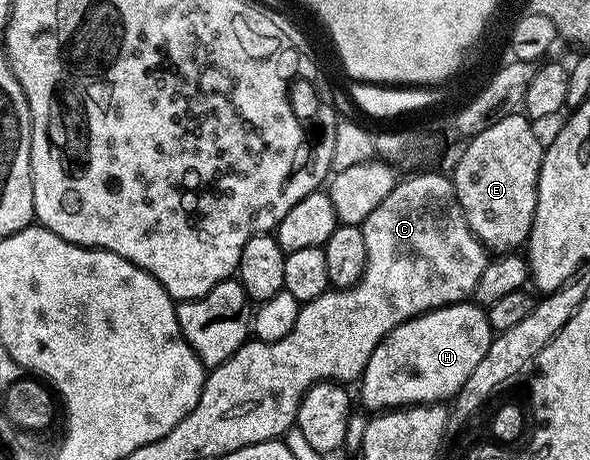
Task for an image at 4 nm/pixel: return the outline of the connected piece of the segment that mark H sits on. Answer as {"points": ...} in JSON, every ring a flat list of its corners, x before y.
{"points":[[472,300,455,302,452,306,443,306,398,324,398,328,389,332,378,344,378,348,374,348,364,373,358,379,359,405,361,402,366,409,372,410,368,412,383,412,402,406,431,406,447,403,455,398,462,384,466,384,470,372,474,372,474,367,482,361,482,356,486,356,486,348,490,348,493,337,494,331,488,319,487,309,477,306]]}

